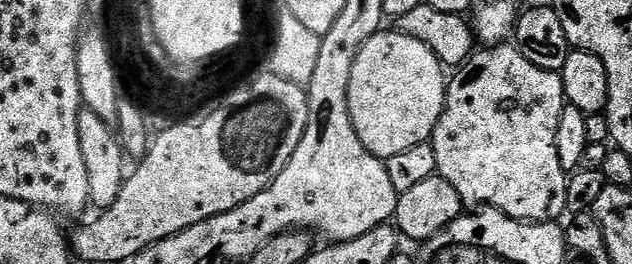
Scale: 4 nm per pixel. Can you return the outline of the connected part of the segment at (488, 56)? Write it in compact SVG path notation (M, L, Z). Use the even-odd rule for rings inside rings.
M511 43L483 47L472 52L456 73L459 74L455 78L453 76L450 78L447 87L447 102L443 108L441 119L435 128L435 134L431 136L429 142L437 155L438 176L444 177L449 183L453 183L453 187L457 187L457 195L461 195L461 199L468 206L475 205L471 207L497 209L506 217L511 217L515 221L528 223L558 222L559 216L564 216L567 213L567 179L569 176L568 170L561 167L561 159L557 159L557 123L561 123L561 115L565 108L562 76L559 73L545 71L541 67L529 63L529 59L525 59L525 55L521 55L521 51Z

